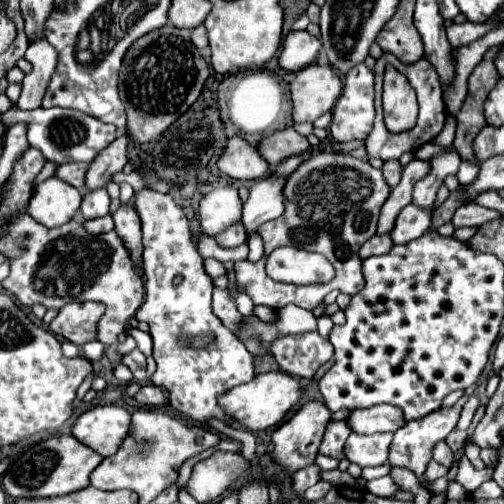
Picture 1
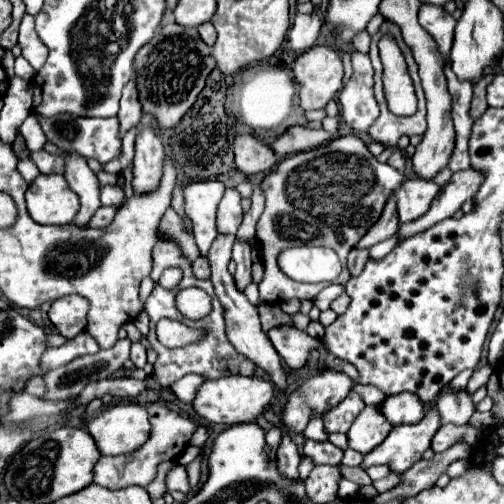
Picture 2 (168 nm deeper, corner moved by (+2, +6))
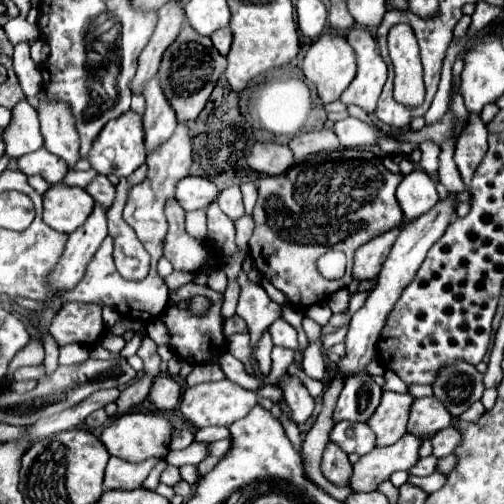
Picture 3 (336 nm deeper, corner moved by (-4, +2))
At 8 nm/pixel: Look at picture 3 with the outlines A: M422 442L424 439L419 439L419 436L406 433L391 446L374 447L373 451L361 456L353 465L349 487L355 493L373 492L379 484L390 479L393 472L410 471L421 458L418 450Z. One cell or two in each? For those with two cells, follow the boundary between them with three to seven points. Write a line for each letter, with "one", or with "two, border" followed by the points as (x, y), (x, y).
A: one

